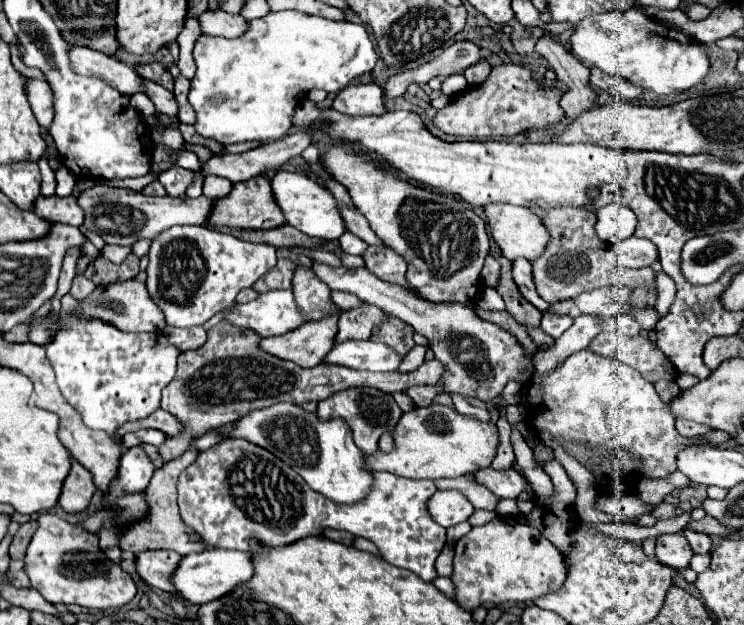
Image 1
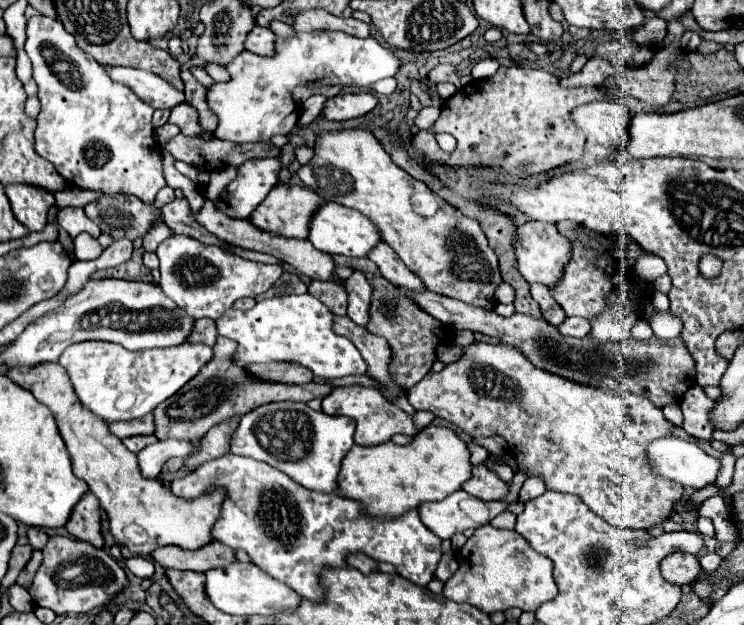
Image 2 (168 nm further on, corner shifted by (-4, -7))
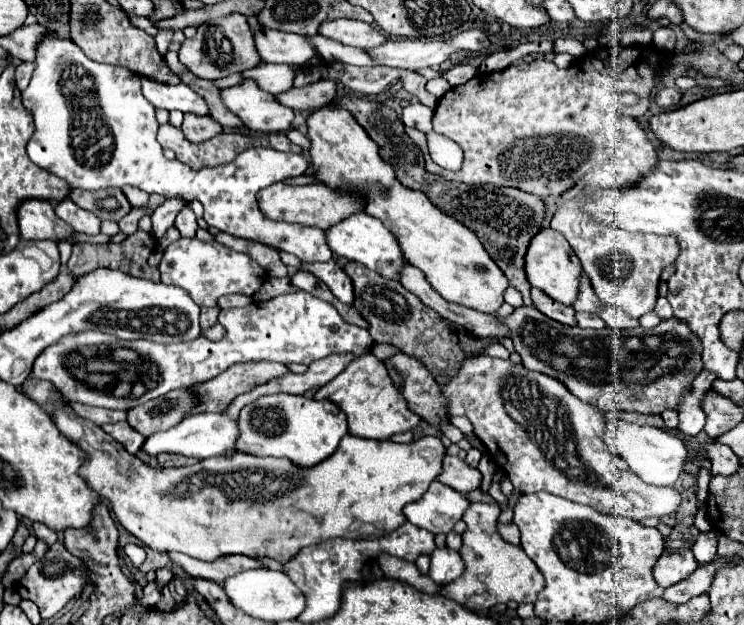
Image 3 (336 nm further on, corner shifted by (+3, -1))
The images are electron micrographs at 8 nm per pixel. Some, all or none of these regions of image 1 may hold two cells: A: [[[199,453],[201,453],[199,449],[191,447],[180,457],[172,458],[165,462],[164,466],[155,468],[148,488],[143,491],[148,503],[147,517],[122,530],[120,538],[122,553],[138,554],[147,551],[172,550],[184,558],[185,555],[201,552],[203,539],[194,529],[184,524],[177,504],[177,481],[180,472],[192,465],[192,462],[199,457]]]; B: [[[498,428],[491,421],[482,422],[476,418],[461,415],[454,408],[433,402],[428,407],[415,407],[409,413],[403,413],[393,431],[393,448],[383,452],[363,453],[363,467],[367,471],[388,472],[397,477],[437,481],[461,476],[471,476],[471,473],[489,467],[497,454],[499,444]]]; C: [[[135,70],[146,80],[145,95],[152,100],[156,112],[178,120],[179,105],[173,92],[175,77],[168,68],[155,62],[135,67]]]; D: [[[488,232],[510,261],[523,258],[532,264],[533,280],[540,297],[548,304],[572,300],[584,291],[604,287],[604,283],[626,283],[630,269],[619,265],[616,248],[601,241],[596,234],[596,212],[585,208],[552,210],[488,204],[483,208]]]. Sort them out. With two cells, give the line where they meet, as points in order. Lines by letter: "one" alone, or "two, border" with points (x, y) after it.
A: one
B: one
C: two, border (146, 81), (149, 79), (172, 91)
D: two, border (529, 209), (539, 216), (549, 233), (547, 245), (543, 252), (530, 261)

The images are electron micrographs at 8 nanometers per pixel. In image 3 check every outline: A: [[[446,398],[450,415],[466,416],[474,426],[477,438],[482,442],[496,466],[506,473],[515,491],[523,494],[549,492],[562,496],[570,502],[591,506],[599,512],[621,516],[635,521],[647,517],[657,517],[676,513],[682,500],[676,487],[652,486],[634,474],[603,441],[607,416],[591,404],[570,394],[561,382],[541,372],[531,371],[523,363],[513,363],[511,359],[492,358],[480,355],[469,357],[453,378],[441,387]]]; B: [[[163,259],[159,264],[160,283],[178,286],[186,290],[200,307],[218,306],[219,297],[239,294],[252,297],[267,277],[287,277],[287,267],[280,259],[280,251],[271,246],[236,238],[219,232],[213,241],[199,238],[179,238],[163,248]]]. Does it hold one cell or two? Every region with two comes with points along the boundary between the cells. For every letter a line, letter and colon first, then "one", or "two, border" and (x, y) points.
A: one
B: two, border (214, 240), (236, 251), (247, 254), (268, 276)

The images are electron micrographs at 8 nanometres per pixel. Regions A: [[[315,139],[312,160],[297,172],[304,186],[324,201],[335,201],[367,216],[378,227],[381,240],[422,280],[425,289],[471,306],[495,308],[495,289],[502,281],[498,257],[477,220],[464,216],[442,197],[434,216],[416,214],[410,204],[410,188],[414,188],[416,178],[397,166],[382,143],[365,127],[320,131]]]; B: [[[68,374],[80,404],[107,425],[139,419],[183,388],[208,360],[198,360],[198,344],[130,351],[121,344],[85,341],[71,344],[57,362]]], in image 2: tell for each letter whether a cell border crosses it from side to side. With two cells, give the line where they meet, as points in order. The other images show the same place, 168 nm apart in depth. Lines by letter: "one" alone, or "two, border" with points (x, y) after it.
A: one
B: one

